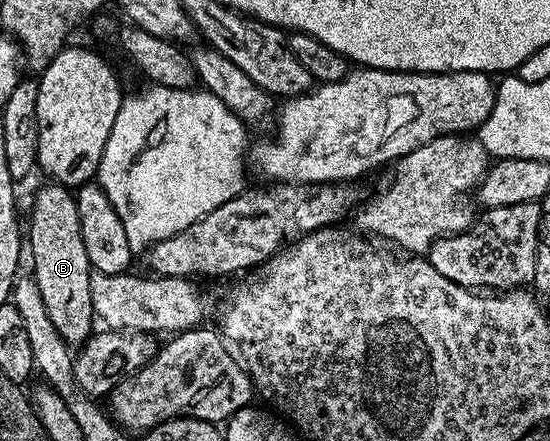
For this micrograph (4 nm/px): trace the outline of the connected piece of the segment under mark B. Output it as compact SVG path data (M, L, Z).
M56 182L46 183L46 188L37 192L33 200L33 218L27 224L27 252L33 255L33 281L39 286L39 295L43 298L43 306L47 306L47 315L52 325L70 346L80 346L93 335L95 317L91 302L91 278L87 246L83 246L83 234L79 230L79 214L74 193L66 185Z

